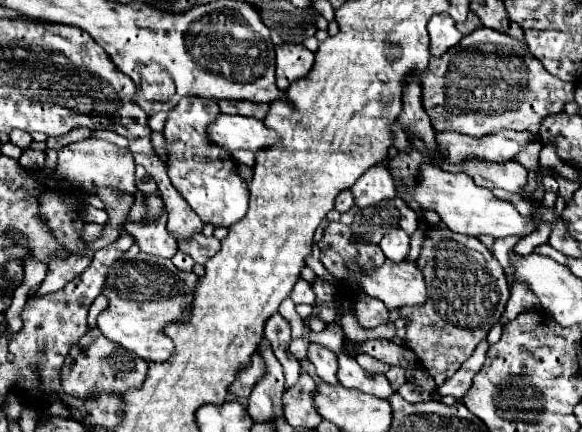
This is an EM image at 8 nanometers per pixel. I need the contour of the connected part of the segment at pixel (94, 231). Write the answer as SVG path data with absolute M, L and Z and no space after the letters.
M85 224L85 226L83 226L83 242L91 244L93 240L97 240L97 238L99 238L101 230L103 230L103 226L101 226L101 224Z

